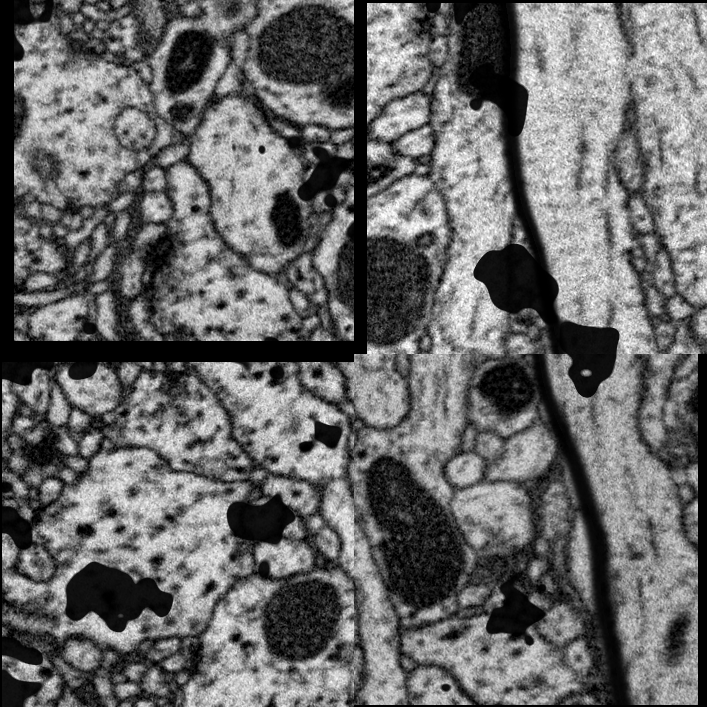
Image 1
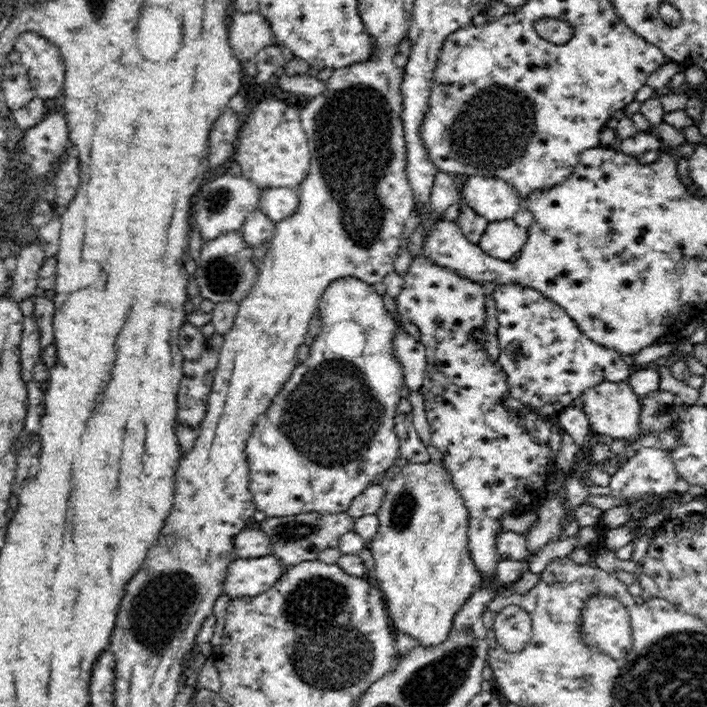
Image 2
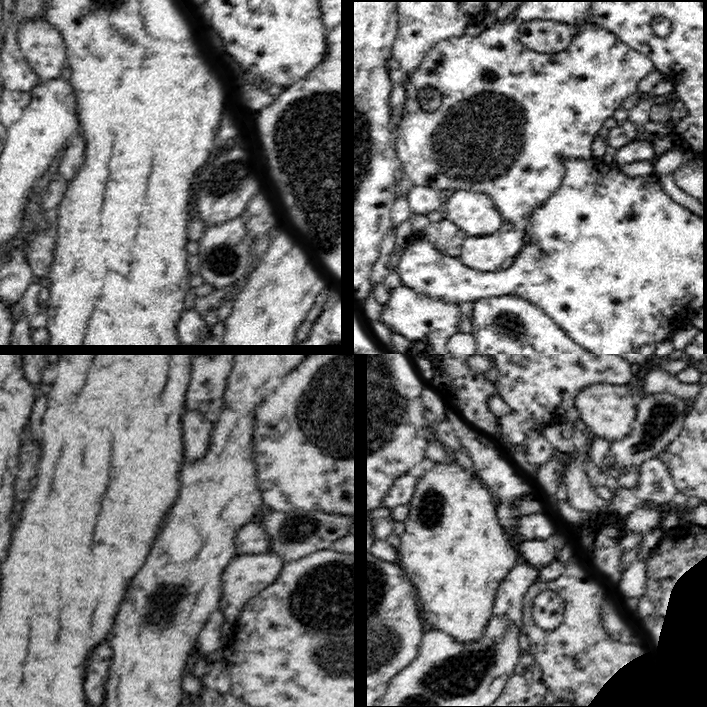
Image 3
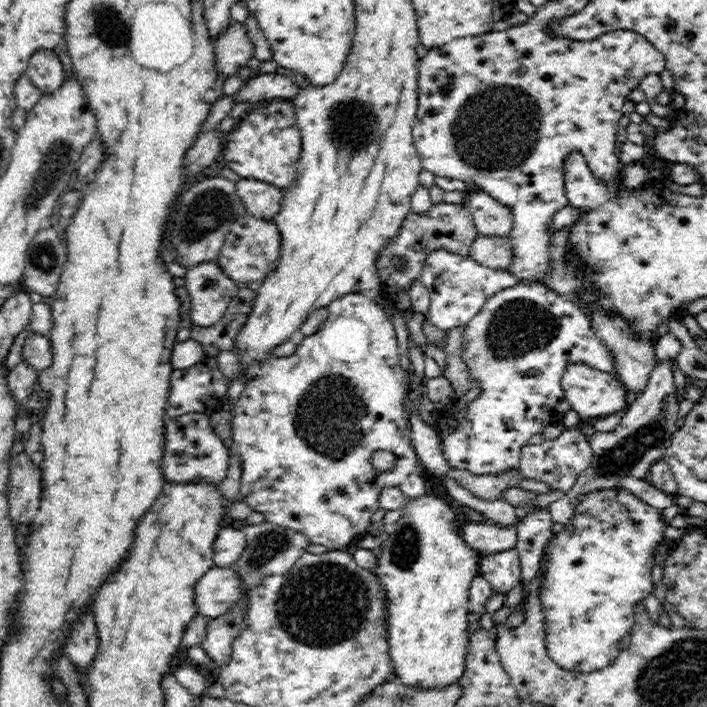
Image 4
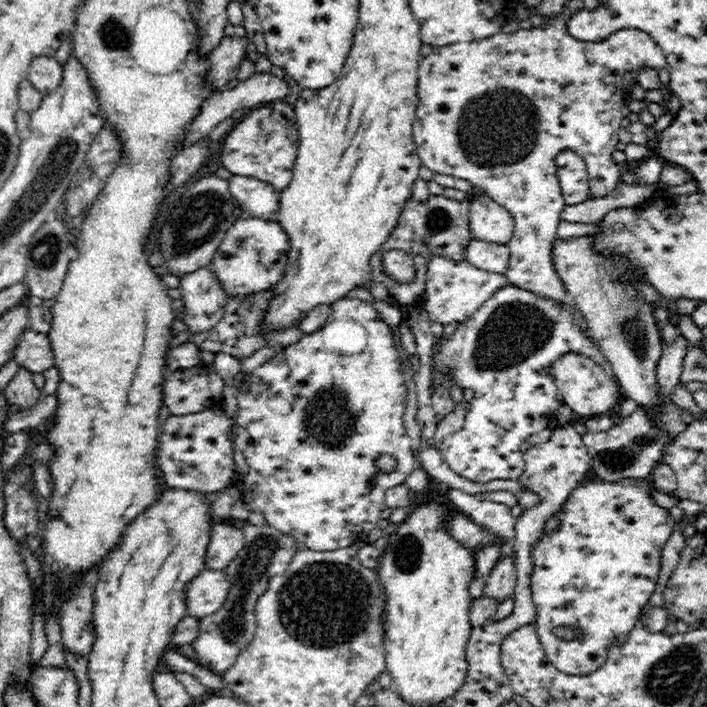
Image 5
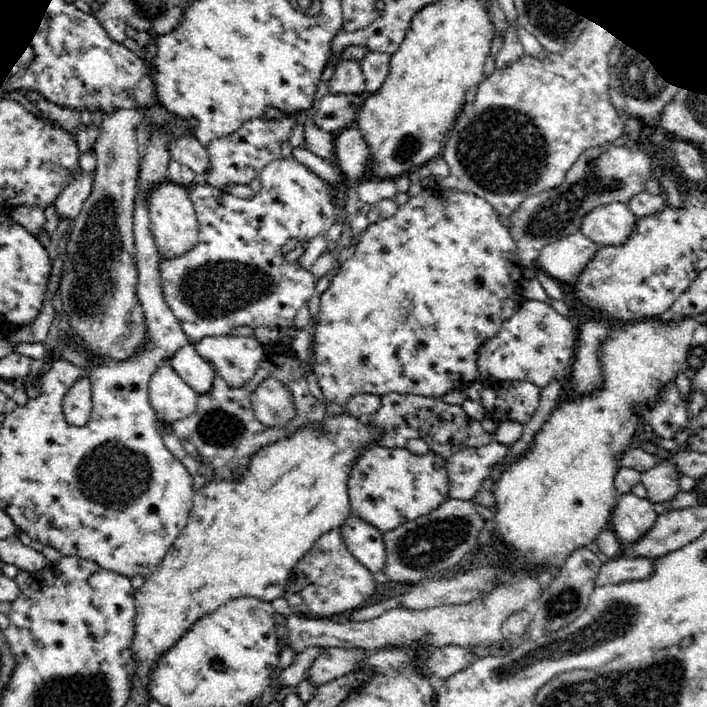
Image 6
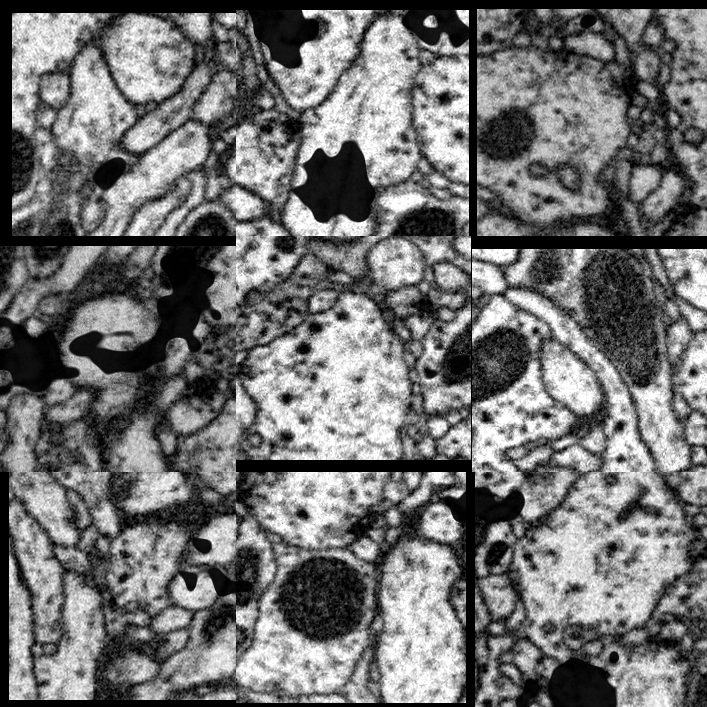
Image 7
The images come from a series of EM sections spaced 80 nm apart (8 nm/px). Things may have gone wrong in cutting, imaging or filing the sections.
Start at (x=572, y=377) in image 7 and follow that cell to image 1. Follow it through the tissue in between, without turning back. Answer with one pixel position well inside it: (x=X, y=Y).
(x=94, y=388)

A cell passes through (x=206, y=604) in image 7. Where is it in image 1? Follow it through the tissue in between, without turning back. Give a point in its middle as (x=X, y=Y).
(x=401, y=115)

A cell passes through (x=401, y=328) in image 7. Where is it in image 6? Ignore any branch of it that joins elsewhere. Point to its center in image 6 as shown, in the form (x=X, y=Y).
(x=273, y=402)

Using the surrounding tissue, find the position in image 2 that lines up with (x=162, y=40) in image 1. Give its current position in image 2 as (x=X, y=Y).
(x=458, y=704)

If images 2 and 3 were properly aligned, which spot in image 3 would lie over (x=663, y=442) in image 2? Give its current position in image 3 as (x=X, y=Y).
(x=663, y=449)

